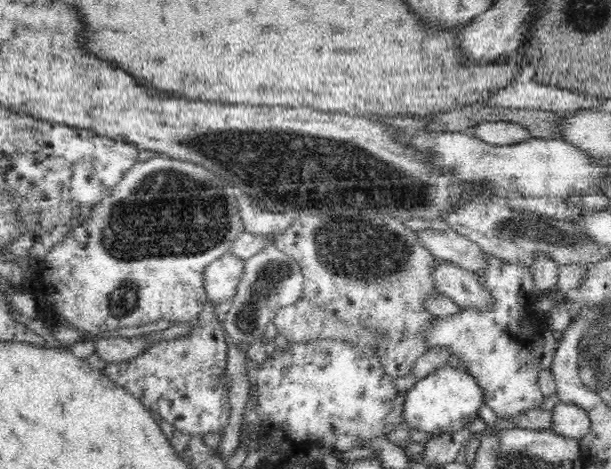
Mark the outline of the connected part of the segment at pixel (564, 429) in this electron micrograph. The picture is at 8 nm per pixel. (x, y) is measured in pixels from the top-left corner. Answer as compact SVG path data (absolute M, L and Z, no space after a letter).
M559 403L553 410L555 432L570 439L583 440L590 434L592 420L589 413L571 403Z

